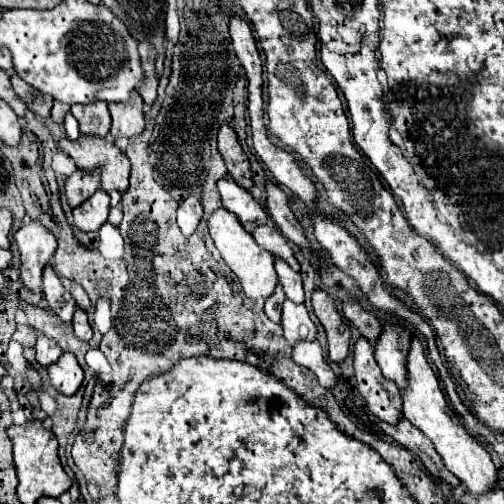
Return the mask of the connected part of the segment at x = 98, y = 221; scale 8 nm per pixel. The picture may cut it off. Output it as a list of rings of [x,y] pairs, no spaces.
[[[96,190],[94,196],[74,208],[74,222],[76,228],[82,232],[96,232],[108,218],[110,210],[110,196],[102,190]]]

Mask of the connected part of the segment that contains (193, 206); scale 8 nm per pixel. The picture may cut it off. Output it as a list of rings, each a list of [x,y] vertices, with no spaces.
[[[196,194],[188,196],[188,198],[180,204],[180,208],[178,208],[178,226],[180,226],[180,230],[182,230],[186,236],[194,234],[196,228],[198,228],[198,224],[200,224],[202,214],[204,214],[204,208],[202,208],[202,204],[200,204],[200,198],[198,198]]]

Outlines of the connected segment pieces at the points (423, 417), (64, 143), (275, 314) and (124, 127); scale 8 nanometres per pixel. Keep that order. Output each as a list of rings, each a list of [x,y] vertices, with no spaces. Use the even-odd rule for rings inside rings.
[[[416,334],[412,336],[406,368],[408,368],[408,386],[402,396],[404,398],[404,418],[410,420],[418,430],[422,430],[434,442],[446,468],[462,480],[462,484],[470,490],[470,494],[474,498],[478,498],[484,490],[488,490],[496,482],[494,462],[492,462],[488,450],[484,448],[484,444],[478,442],[472,434],[468,434],[466,428],[460,424],[458,416],[450,410],[450,406],[440,390],[440,382],[438,382],[432,366],[428,364],[424,348]]]
[[[80,136],[78,140],[62,138],[58,148],[66,152],[78,168],[82,170],[100,170],[102,172],[102,190],[128,190],[130,160],[128,156],[114,146],[112,140],[100,136]]]
[[[278,284],[276,290],[274,290],[274,294],[266,300],[266,306],[264,306],[266,316],[268,316],[272,322],[278,322],[278,324],[280,324],[280,318],[282,318],[282,302],[284,302],[284,300],[286,300],[286,294],[284,294],[282,286]]]
[[[134,92],[134,96],[130,96],[130,100],[126,104],[122,102],[112,102],[108,104],[110,108],[110,116],[112,116],[112,130],[110,134],[114,138],[120,138],[120,136],[136,136],[144,130],[144,100],[140,98],[138,92]]]

